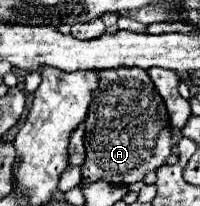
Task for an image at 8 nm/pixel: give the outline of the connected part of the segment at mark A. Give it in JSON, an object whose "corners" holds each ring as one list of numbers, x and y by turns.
{"corners":[[112,68,100,70,100,88,94,92,94,100,86,118,86,162,82,166,84,182,112,182,112,184,132,184,144,180,144,176,158,166,166,164,172,152,172,128,168,122,168,110,162,108,162,98,154,88,148,72,142,68]]}

